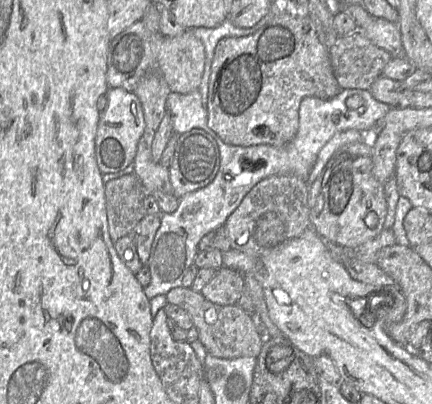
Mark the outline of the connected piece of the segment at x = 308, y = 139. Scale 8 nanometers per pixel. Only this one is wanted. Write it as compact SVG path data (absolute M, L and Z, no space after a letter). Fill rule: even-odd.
M342 89L338 95L330 100L322 100L317 97L305 97L299 107L299 128L296 137L288 144L280 155L280 168L288 174L296 176L307 182L309 173L313 168L320 150L338 132L354 129L362 133L368 133L387 114L391 106L380 102L373 97L369 90ZM359 96L362 106L358 110L347 107L349 97Z

